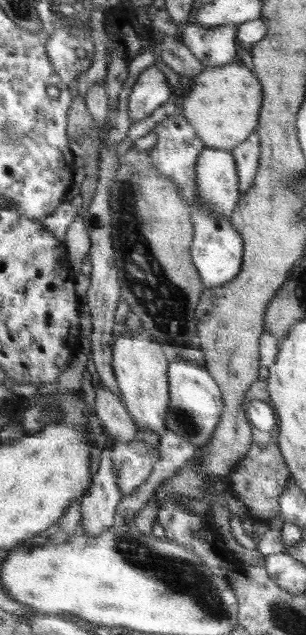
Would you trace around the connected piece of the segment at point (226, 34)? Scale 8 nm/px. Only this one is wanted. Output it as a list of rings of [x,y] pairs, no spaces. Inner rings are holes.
[[[188,24],[181,33],[180,40],[205,68],[219,67],[238,59],[235,36],[239,27],[235,24],[217,27]]]

